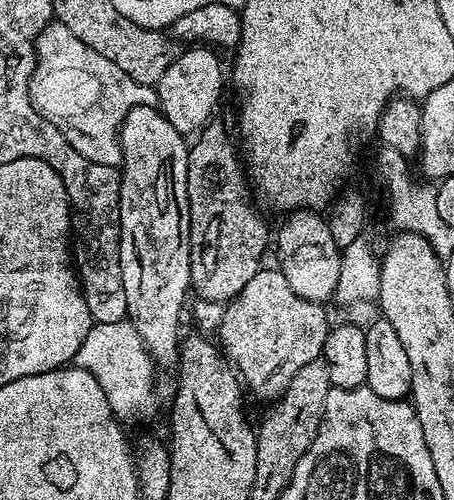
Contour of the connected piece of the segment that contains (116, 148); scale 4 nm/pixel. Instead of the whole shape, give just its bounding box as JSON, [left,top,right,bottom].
[30,20,158,167]

